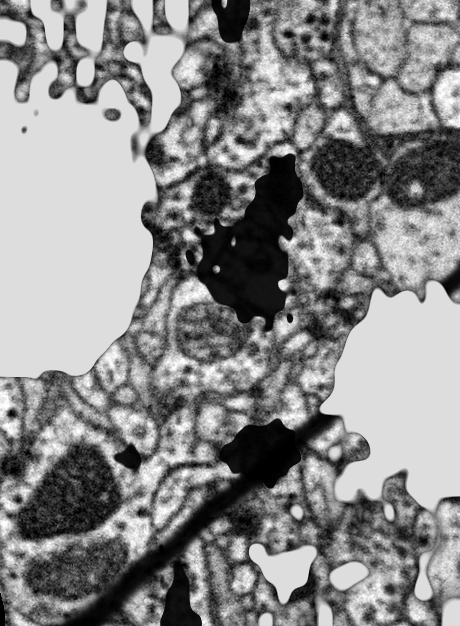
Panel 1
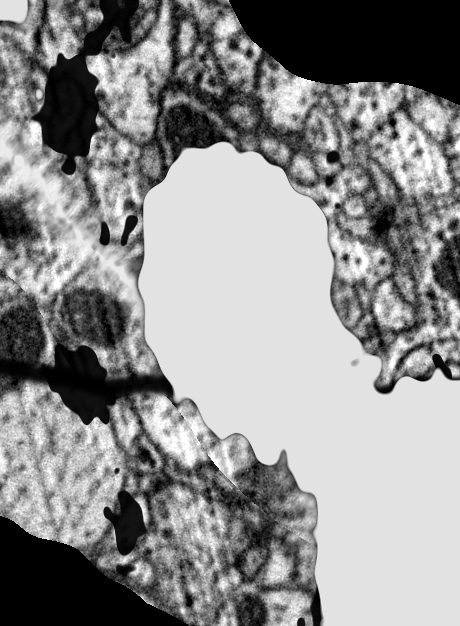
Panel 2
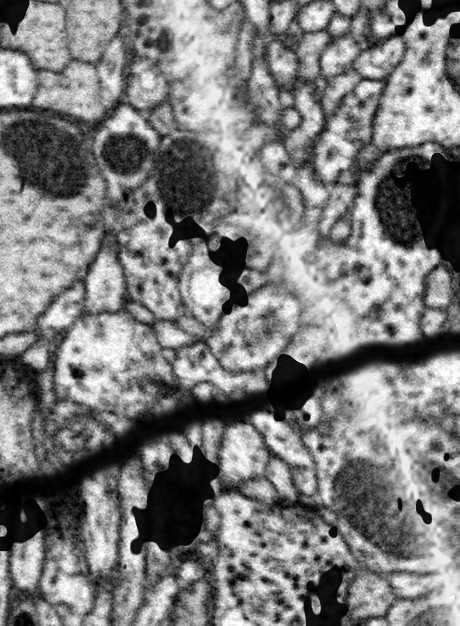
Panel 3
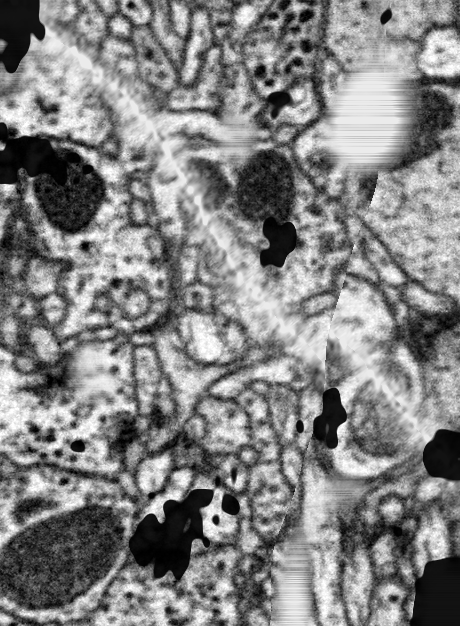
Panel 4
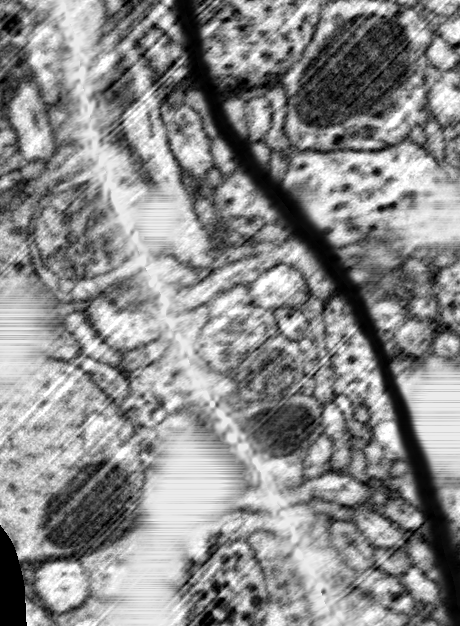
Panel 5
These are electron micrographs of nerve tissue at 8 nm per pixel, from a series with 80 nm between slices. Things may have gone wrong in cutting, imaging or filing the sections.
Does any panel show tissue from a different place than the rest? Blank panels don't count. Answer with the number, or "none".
none

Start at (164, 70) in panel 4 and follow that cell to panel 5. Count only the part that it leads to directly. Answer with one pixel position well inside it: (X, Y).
(358, 554)

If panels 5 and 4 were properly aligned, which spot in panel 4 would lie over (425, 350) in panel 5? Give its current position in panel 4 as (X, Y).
(31, 266)

